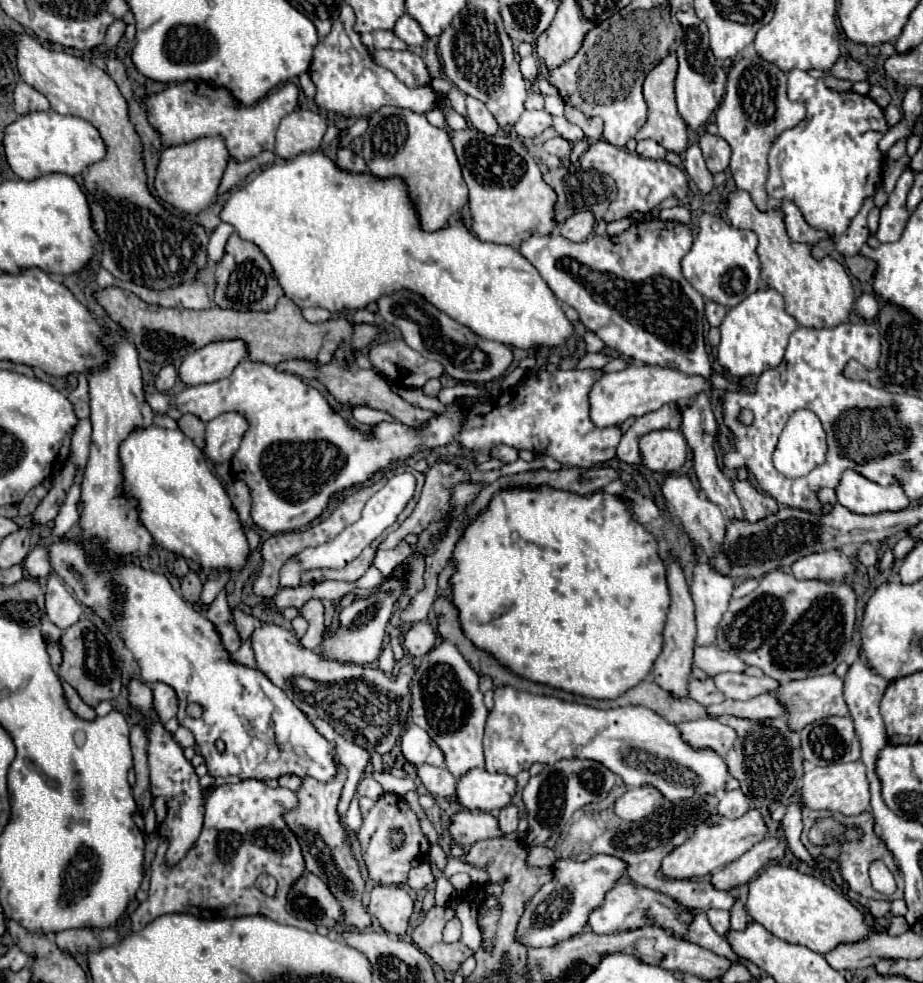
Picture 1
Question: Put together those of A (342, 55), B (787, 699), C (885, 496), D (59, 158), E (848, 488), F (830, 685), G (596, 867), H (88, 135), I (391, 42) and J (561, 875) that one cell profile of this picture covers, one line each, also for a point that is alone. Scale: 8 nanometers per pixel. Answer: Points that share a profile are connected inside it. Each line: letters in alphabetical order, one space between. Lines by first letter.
A
B F
C E
D H
G J
I

